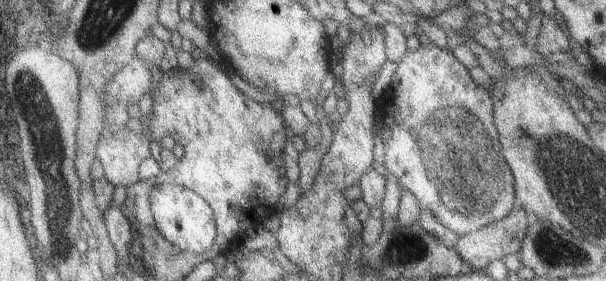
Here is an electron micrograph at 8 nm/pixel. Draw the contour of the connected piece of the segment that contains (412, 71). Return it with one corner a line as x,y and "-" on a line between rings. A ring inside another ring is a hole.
431,43
427,46
420,45
412,53
405,52
401,61
396,63
396,69
392,73
387,88
379,98
375,99
375,109
380,111
380,117
382,117
384,123
381,130
381,142
385,171
398,180
403,190
410,192
415,197
420,209
429,210
440,225
446,226
452,232
462,234
478,229
487,223
496,222
509,213
515,203
512,176
500,151
497,129
493,122
493,105
489,93
473,82
467,69
452,56
450,49
440,49

